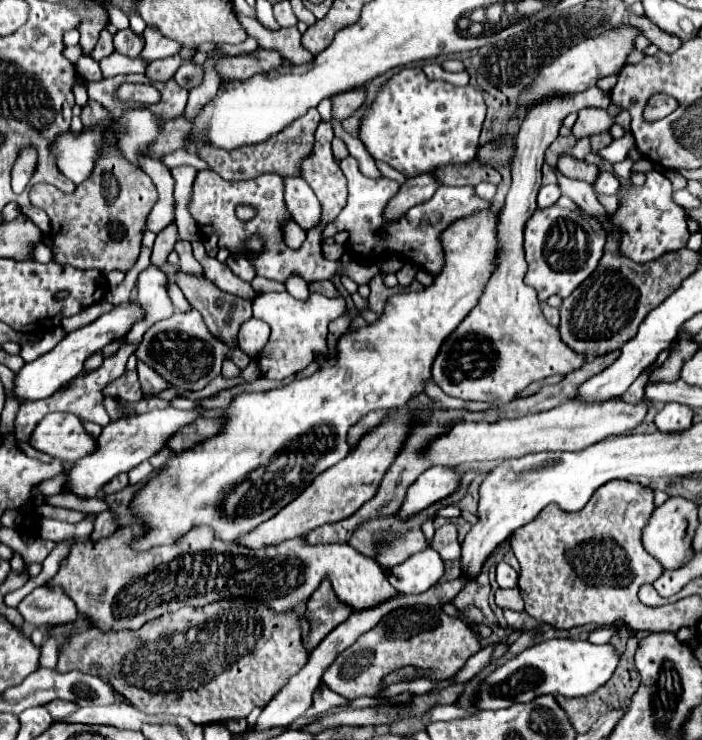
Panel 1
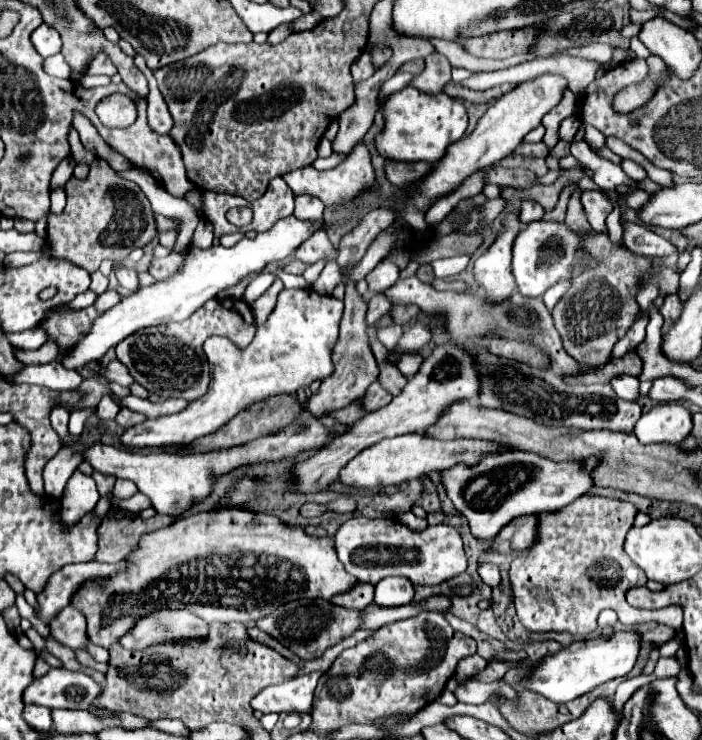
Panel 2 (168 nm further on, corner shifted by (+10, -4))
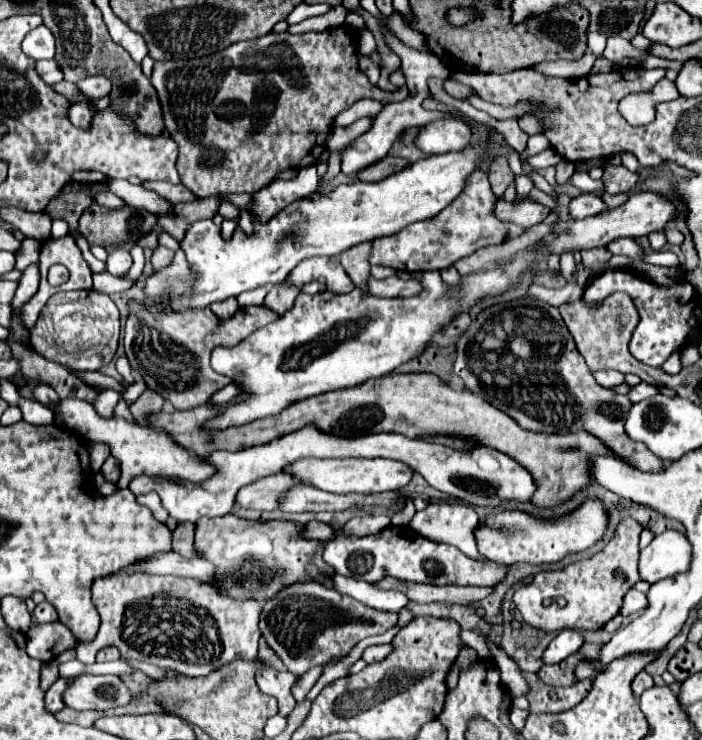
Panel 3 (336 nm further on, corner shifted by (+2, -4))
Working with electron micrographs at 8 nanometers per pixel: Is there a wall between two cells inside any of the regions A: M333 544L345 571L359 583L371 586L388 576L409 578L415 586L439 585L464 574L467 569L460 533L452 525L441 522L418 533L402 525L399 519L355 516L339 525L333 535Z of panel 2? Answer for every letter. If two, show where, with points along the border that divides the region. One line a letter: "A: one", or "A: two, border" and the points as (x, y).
A: one

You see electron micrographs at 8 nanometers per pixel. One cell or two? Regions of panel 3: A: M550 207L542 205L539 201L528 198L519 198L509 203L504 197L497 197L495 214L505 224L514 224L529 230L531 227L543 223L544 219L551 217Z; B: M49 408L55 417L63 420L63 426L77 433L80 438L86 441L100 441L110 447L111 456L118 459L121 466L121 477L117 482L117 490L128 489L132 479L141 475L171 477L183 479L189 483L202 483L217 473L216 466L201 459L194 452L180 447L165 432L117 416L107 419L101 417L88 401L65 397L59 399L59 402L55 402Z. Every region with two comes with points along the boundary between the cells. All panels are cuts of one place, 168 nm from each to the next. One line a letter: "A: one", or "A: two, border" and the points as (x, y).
A: one
B: one

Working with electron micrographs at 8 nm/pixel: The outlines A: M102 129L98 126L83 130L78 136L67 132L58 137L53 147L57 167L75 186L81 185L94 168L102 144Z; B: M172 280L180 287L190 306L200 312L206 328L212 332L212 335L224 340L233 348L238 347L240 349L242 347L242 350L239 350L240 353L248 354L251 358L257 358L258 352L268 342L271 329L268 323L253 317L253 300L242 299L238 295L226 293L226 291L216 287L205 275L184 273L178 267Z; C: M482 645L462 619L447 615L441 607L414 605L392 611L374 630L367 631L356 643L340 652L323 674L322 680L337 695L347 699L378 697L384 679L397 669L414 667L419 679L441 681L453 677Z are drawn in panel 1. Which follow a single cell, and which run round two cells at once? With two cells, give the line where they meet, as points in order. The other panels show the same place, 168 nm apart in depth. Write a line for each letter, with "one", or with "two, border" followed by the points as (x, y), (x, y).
A: one
B: two, border (252, 315), (239, 327), (236, 336), (237, 346)
C: one

